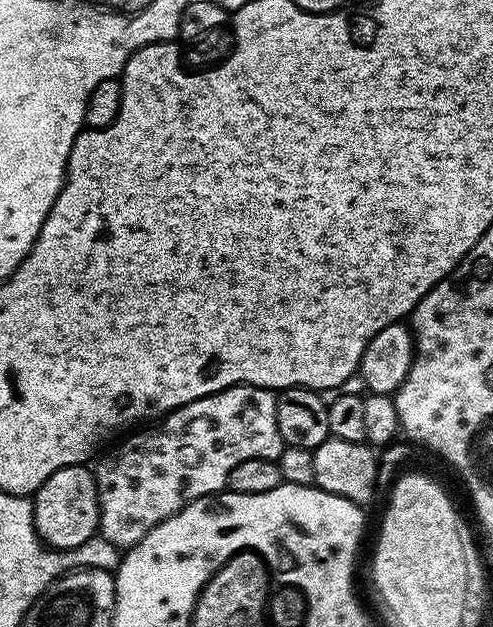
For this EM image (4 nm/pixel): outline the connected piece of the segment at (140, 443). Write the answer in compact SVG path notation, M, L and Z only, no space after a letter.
M234 385L210 393L193 403L185 403L179 409L172 409L162 418L161 423L143 428L135 431L140 433L132 432L127 435L132 437L124 436L124 441L116 447L115 454L104 452L98 458L99 466L94 466L93 469L99 488L98 532L121 551L136 545L146 533L157 527L157 523L169 519L178 509L185 508L190 501L224 492L227 489L229 471L233 471L237 463L245 463L245 459L273 461L279 458L285 448L281 431L277 431L276 394L270 389L262 389L256 385Z

